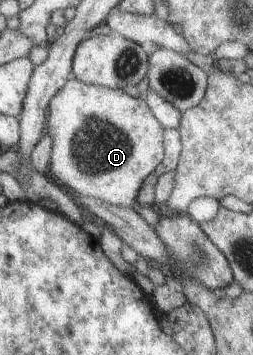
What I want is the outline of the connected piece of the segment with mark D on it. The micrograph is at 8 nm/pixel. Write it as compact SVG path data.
M75 77L49 101L46 129L53 141L49 165L51 179L64 189L74 189L80 195L118 207L132 208L144 179L163 163L165 156L165 127L160 125L143 97L134 98L123 89L85 84Z

